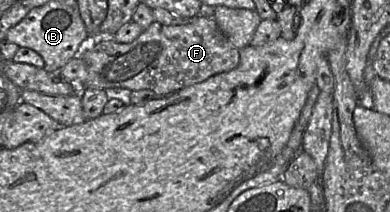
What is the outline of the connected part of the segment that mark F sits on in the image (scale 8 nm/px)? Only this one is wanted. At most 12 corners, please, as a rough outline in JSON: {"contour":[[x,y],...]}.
{"contour":[[214,19],[154,21],[77,57],[83,88],[167,96],[235,69]]}

